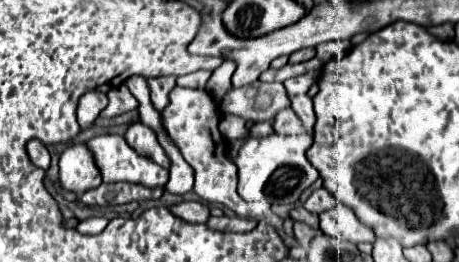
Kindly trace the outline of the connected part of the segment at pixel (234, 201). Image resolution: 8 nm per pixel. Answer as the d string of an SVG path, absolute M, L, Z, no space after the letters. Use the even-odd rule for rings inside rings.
M179 85L171 91L169 97L171 97L171 103L161 113L163 125L169 131L173 143L179 147L185 161L195 171L195 193L202 201L221 203L231 211L235 211L239 217L249 217L247 203L237 195L237 167L225 157L223 153L225 145L217 145L217 155L215 155L216 144L213 137L221 135L219 133L221 115L213 97L205 89L191 89L191 87L179 87Z

